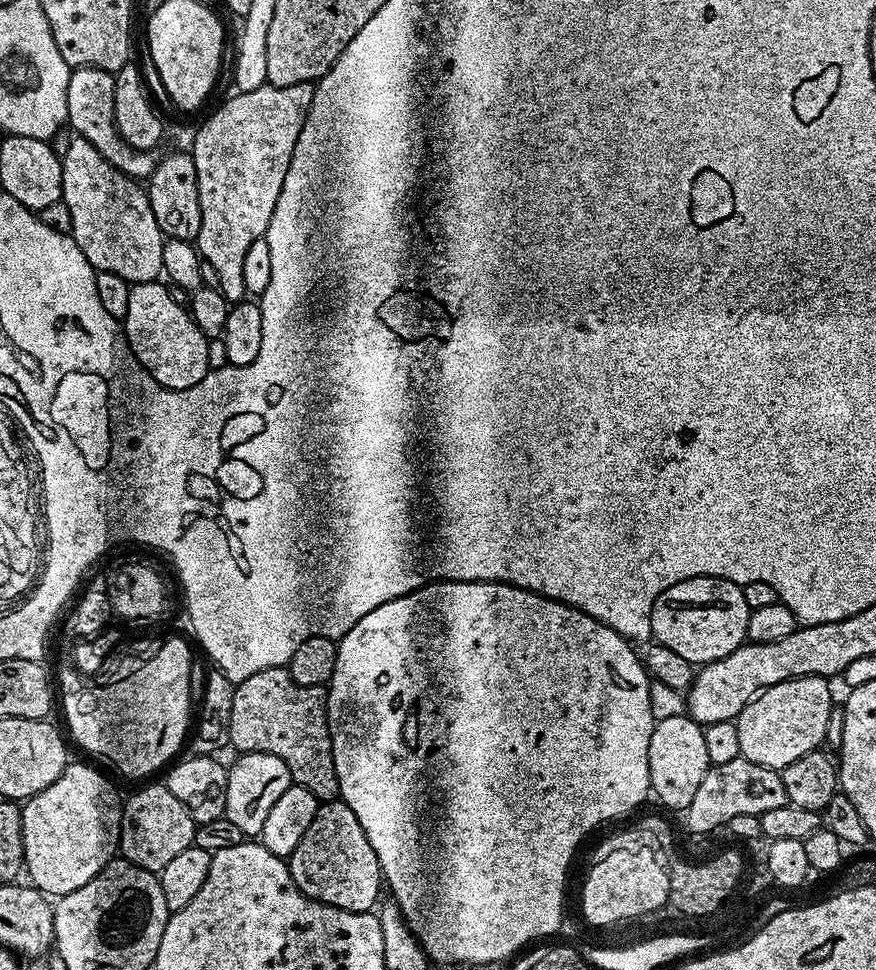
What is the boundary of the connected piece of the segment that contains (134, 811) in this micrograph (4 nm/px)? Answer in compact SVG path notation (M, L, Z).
M163 783L148 784L145 788L138 789L129 800L127 797L123 801L120 814L119 855L123 859L134 862L134 866L142 866L146 870L158 874L174 857L182 854L182 850L193 847L197 827L186 810L186 806L182 806L182 802L178 802L178 798L174 798L174 794L170 794L170 790L164 787Z

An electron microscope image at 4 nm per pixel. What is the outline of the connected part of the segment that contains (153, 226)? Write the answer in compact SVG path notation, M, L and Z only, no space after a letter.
M73 135L71 137L68 151L66 155L61 157L61 164L63 166L63 194L61 199L70 210L72 226L70 235L75 244L79 246L79 249L86 255L92 268L97 271L118 274L119 277L122 277L123 280L127 281L129 284L149 284L157 281L163 273L162 246L164 245L166 237L164 232L161 230L161 227L158 226L157 219L154 218L154 212L150 208L148 193L145 190L145 187L140 185L133 177L125 175L124 172L118 171L115 166L106 162L98 150L94 149L94 146L90 145L90 142L87 142L86 139L78 135Z

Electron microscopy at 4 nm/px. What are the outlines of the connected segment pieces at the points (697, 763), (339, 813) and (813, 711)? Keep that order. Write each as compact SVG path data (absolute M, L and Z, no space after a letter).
M685 714L653 723L648 747L648 782L654 796L666 807L687 810L709 767L703 727L691 716Z
M337 798L321 803L314 814L314 822L310 822L306 834L302 834L302 842L294 846L291 856L287 857L288 869L302 894L312 900L341 908L347 912L371 912L377 907L382 893L382 877L378 854L374 854L374 846L370 846L370 838L366 838L366 830L362 830L362 822L354 818L354 810Z
M795 676L753 696L752 701L735 718L740 755L750 762L758 762L758 766L779 770L794 762L794 758L802 758L802 754L817 751L824 744L827 723L834 709L832 688L828 684L831 683L823 676Z

